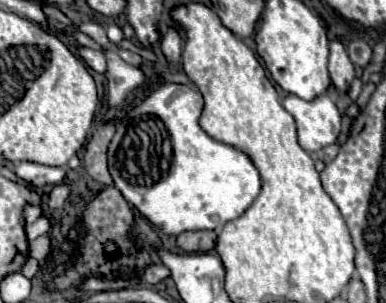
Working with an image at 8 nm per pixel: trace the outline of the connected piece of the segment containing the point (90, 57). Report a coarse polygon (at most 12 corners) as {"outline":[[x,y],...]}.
{"outline":[[79,48],[81,58],[95,70],[105,72],[107,62],[101,50]]}

